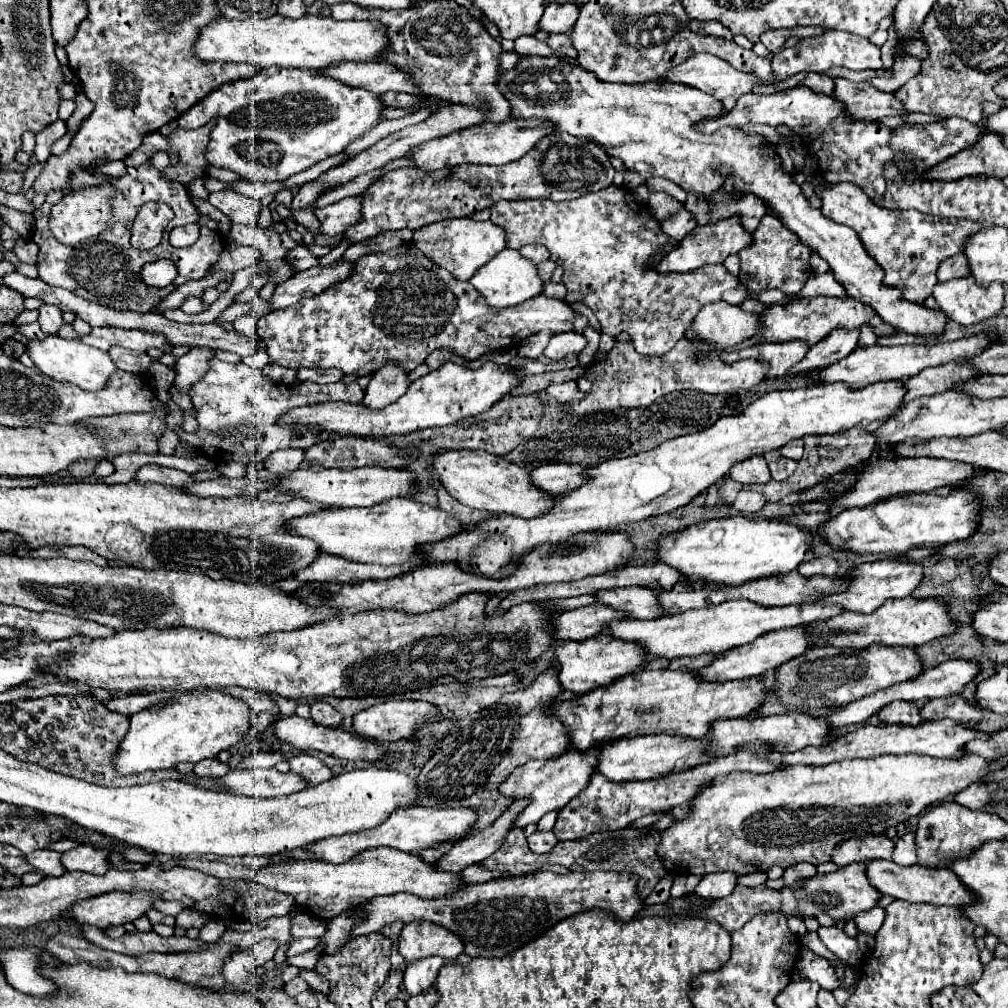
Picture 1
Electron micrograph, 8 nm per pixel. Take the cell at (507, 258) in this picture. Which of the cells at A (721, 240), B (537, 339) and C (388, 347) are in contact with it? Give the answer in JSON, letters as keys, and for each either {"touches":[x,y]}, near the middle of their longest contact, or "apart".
{"A":"apart","B":"apart","C":{"touches":[499,307]}}

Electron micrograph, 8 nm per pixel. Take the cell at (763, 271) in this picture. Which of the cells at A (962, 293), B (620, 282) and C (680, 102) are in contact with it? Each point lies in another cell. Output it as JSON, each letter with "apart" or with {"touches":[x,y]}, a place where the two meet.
{"A":"apart","B":{"touches":[743,284]},"C":{"touches":[791,231]}}

